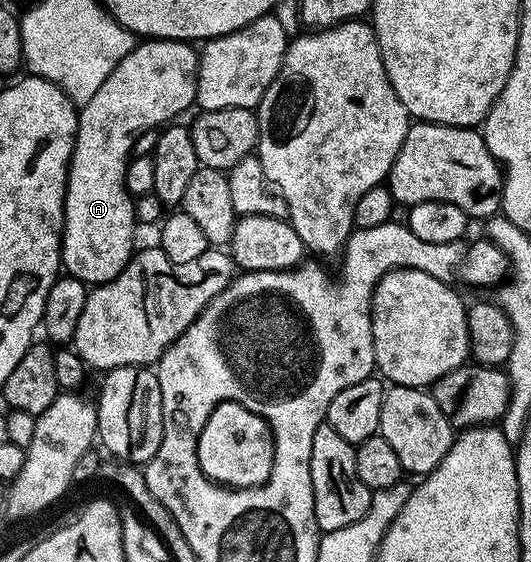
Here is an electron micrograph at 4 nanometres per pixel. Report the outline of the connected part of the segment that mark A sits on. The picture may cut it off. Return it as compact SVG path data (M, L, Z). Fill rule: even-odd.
M144 39L136 44L134 51L130 51L130 55L126 55L126 59L122 59L122 63L118 63L118 67L114 67L114 71L110 71L106 83L102 83L98 87L98 92L90 98L90 103L79 106L78 116L76 118L76 142L72 148L72 157L68 160L68 182L66 183L66 191L64 192L64 235L60 238L60 260L63 268L66 270L67 276L77 277L79 281L83 281L89 287L97 285L105 285L108 281L115 279L132 260L134 256L134 248L132 249L132 240L136 237L136 227L138 228L138 220L136 217L136 204L131 193L124 183L126 175L126 167L132 157L132 148L138 139L138 135L142 135L148 129L159 130L161 127L167 126L169 123L175 122L179 113L184 113L188 108L193 108L196 99L196 84L200 78L200 54L189 42L186 41L162 41L159 39Z

